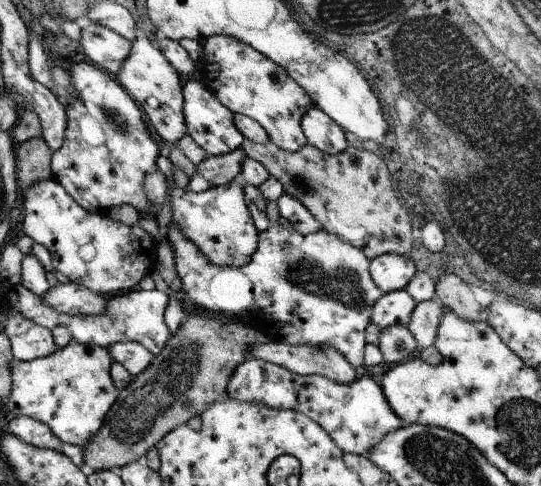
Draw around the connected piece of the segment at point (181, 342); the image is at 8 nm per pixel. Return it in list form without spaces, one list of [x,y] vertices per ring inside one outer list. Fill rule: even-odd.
[[[187,310],[185,323],[171,334],[159,355],[129,385],[121,390],[99,433],[83,447],[84,469],[112,470],[143,459],[154,445],[178,425],[202,415],[210,405],[228,399],[230,379],[250,355],[253,344],[271,344],[271,339],[243,321],[221,321],[205,311]]]

